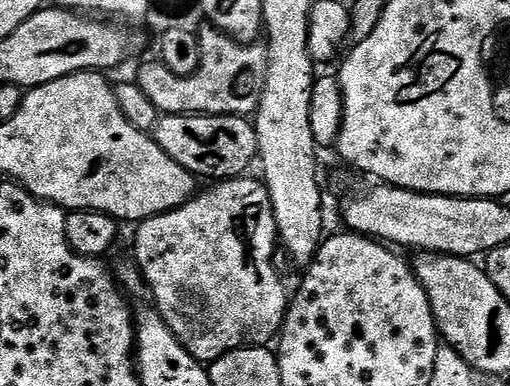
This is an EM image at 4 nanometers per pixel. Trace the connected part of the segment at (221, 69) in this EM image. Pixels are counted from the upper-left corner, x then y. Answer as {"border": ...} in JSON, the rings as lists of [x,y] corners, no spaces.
{"border":[[[212,26],[200,29],[201,61],[199,70],[190,76],[175,74],[166,64],[154,62],[145,64],[138,70],[135,83],[141,87],[143,94],[155,102],[158,113],[166,116],[244,116],[252,117],[261,104],[261,96],[265,93],[265,79],[269,74],[269,49],[264,43],[243,44],[239,40],[220,32]]]}

